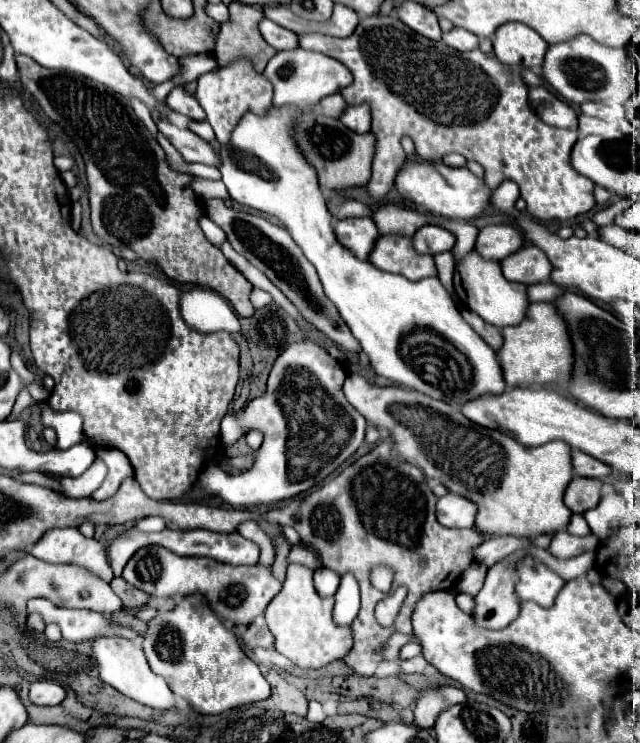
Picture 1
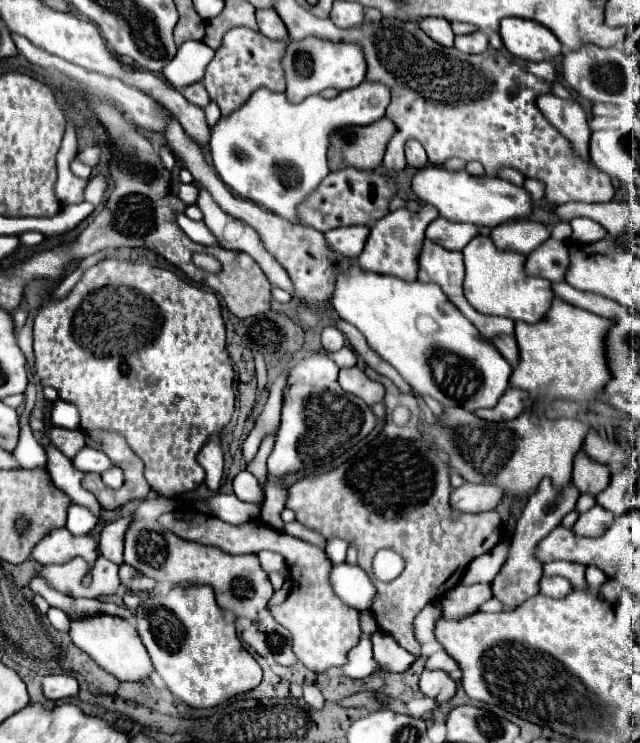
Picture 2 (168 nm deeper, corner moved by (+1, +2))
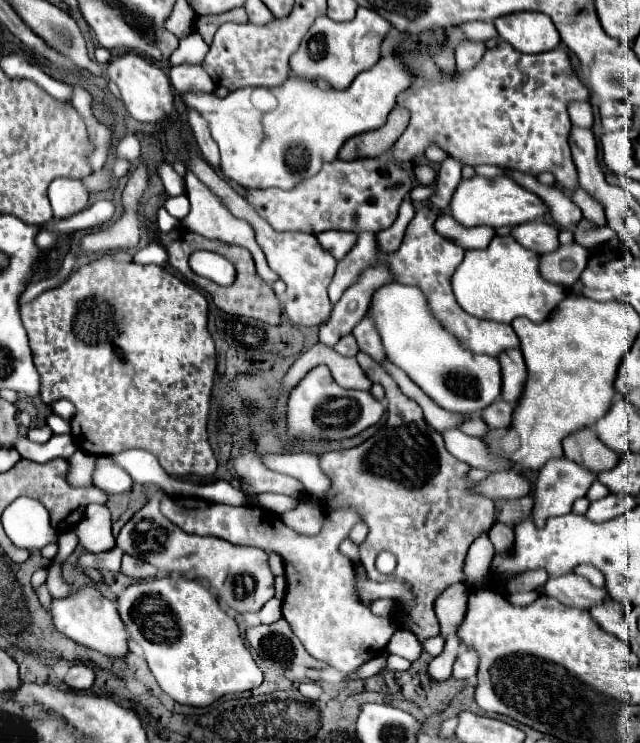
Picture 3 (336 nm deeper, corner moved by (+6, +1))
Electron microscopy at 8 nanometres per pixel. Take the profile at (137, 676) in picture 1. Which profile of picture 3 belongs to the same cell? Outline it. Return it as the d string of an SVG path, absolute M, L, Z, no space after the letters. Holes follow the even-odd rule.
M73 585L73 593L69 597L51 601L49 613L53 617L53 625L57 627L57 631L61 631L79 645L91 647L109 657L125 657L125 653L129 651L129 635L117 613L115 603L103 597L93 585L83 585L83 587Z

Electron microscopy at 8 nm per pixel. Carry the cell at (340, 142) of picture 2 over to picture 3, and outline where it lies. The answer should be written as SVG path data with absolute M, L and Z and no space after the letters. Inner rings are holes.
M397 105L389 113L389 119L383 127L355 135L353 139L349 139L341 147L339 159L353 161L359 157L379 157L381 153L385 153L387 149L393 147L393 141L397 141L397 137L401 137L401 133L405 131L405 125L409 125L409 111L401 109Z

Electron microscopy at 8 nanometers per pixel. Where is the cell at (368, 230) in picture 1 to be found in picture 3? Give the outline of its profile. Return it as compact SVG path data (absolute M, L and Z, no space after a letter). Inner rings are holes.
M325 231L325 233L317 235L317 239L319 239L319 245L339 261L355 245L357 235L345 233L345 231Z

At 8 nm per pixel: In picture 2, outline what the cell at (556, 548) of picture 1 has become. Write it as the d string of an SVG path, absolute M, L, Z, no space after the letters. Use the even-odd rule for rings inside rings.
M594 506L592 510L580 514L576 524L572 526L572 532L582 538L598 538L608 530L612 520L614 520L614 516L610 512L606 512L600 506Z

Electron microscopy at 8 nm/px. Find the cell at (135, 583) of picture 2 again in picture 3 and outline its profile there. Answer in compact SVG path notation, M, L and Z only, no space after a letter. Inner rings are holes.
M127 553L123 555L121 571L129 577L135 577L135 579L149 579L149 577L155 577L159 573L159 569L155 565L147 565L145 561L139 561L137 557L127 555Z

